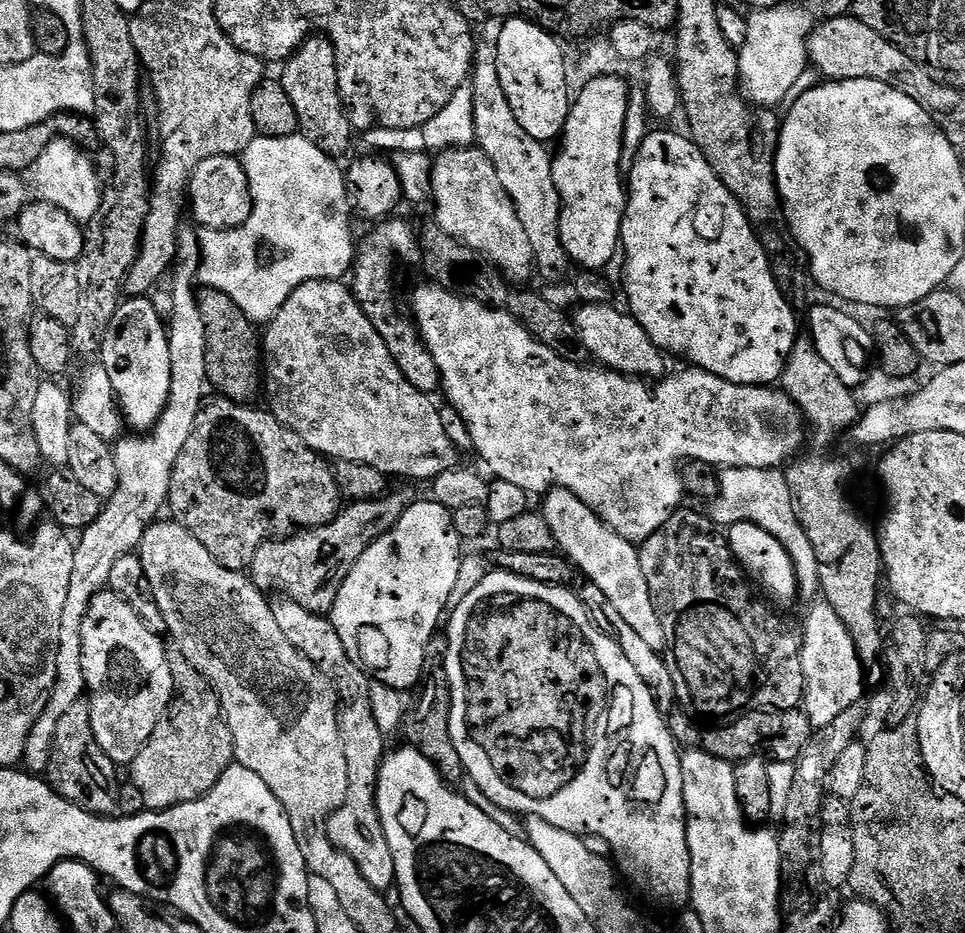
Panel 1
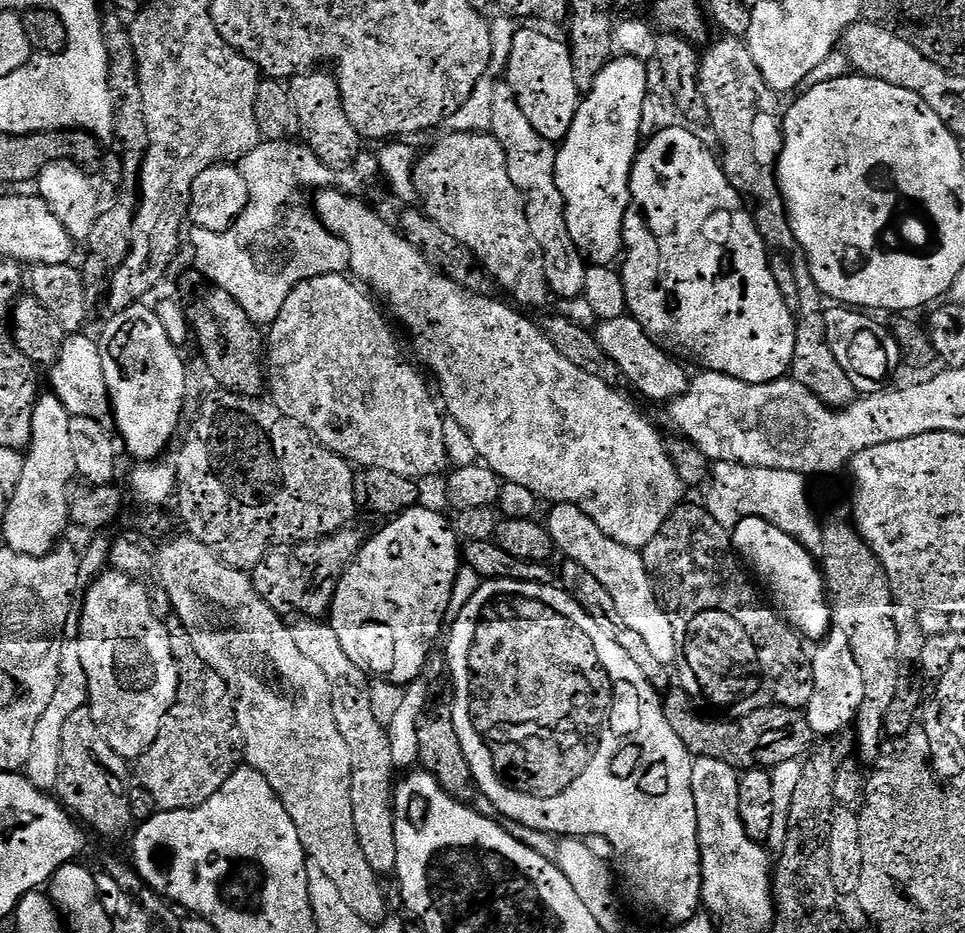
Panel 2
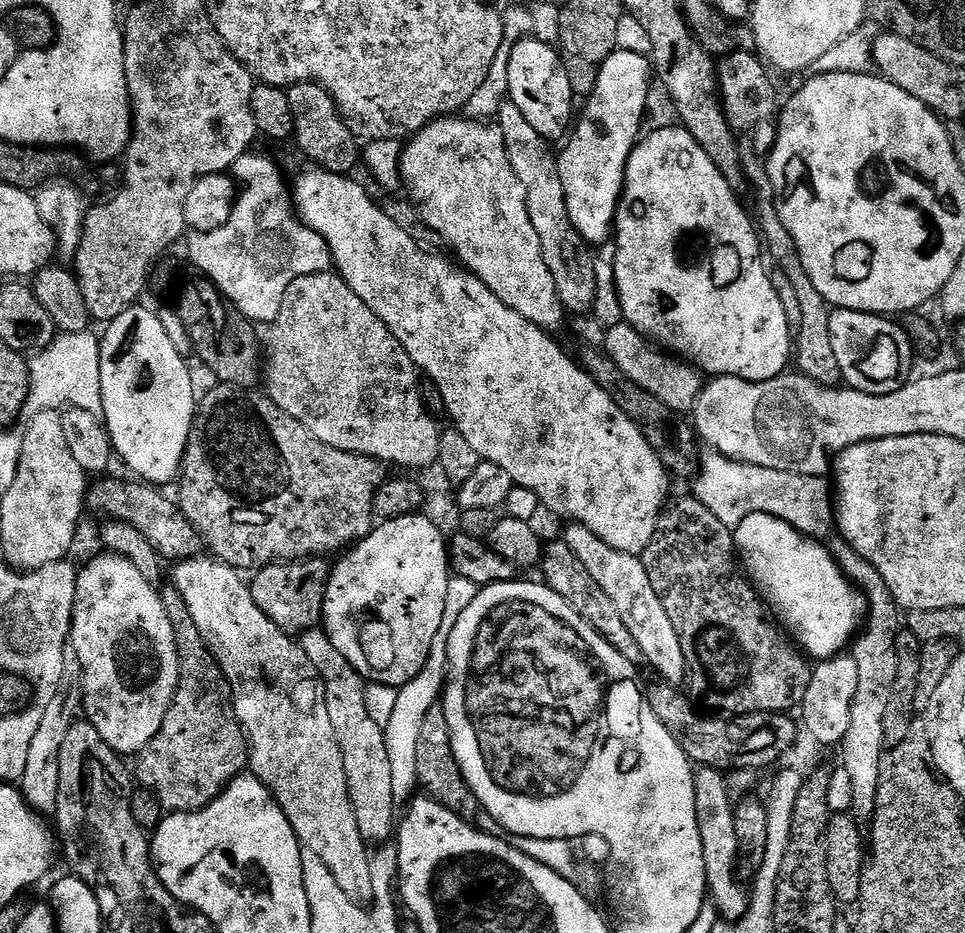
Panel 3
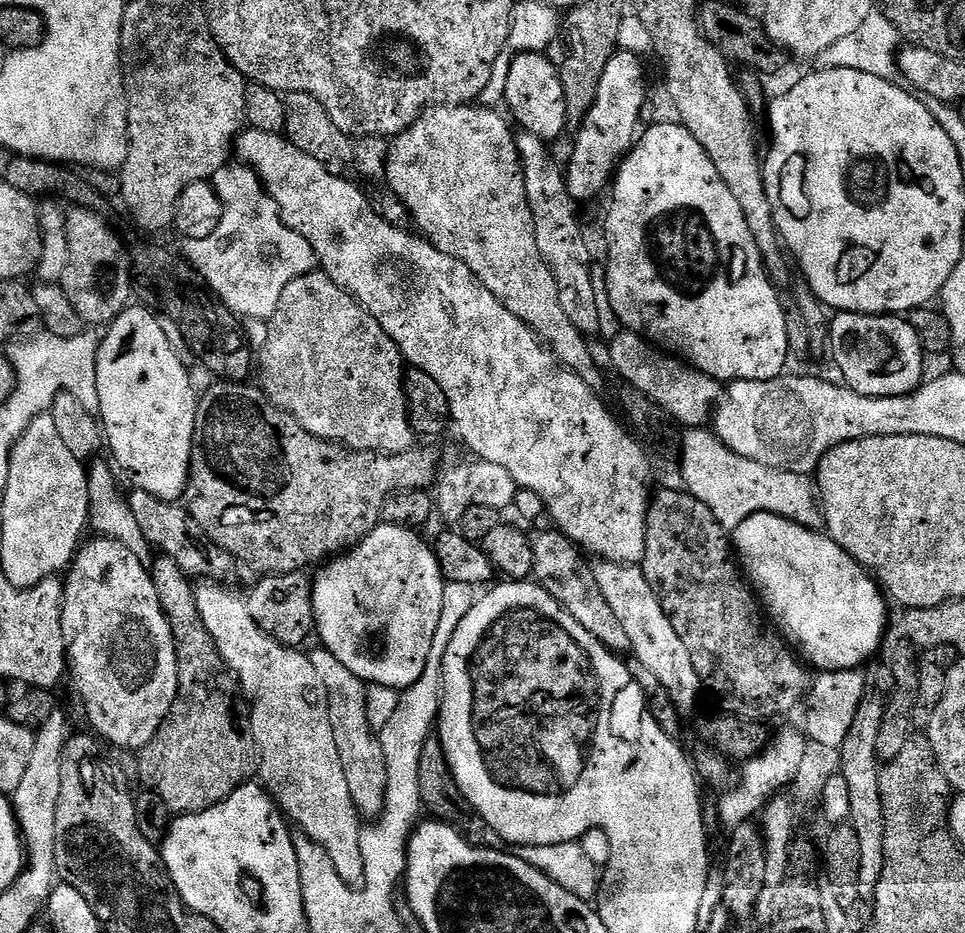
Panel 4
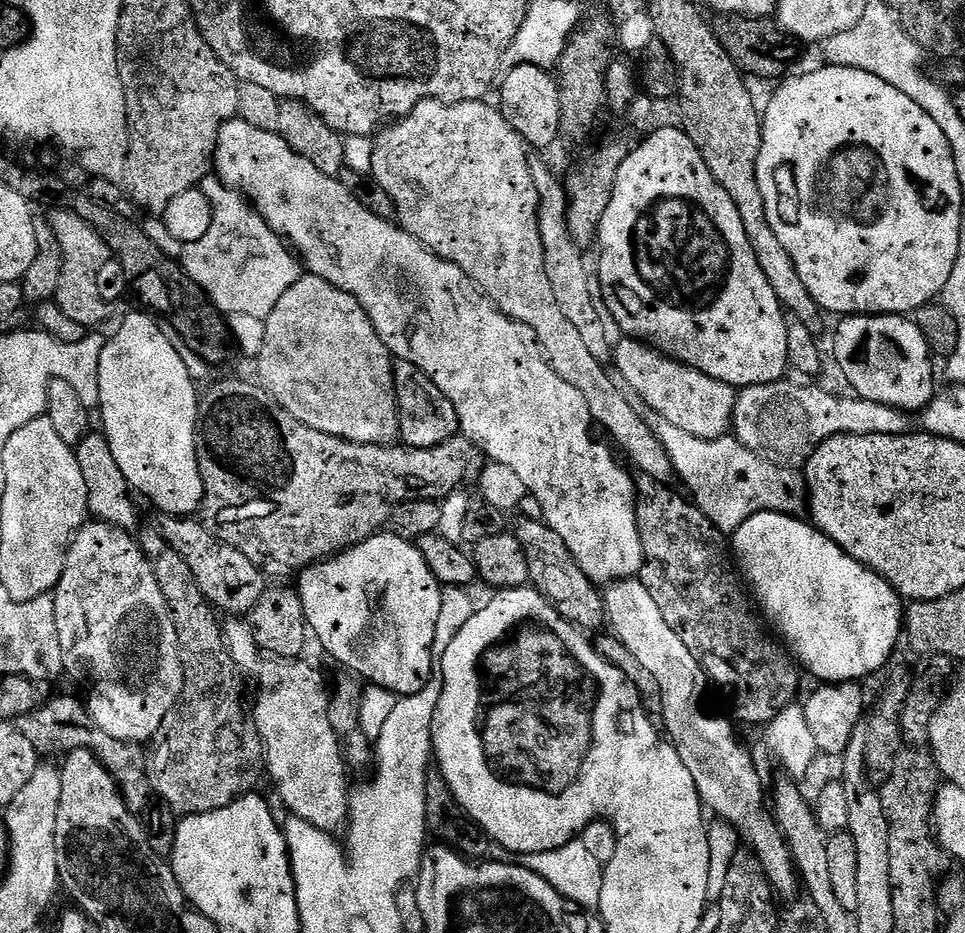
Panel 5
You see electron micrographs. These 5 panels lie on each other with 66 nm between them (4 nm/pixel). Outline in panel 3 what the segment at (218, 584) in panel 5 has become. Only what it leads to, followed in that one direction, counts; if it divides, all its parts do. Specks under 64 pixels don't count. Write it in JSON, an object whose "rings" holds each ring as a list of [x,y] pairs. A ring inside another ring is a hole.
{"rings":[[[100,480],[91,485],[86,493],[86,508],[96,516],[108,516],[109,521],[129,524],[150,544],[165,561],[179,562],[199,557],[202,541],[192,525],[180,513],[175,499],[167,500],[163,491],[143,482],[123,484],[120,480]]]}

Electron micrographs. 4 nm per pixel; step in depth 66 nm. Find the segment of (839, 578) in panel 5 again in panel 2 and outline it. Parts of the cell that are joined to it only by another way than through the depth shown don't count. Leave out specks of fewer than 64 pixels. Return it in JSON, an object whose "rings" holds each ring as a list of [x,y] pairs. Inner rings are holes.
{"rings":[[[761,517],[744,518],[731,529],[730,535],[733,549],[742,557],[743,563],[745,560],[756,571],[757,578],[764,583],[763,591],[766,596],[768,591],[767,599],[777,613],[805,641],[823,641],[826,636],[824,630],[830,626],[829,605],[826,603],[825,580],[813,556],[790,534]]]}

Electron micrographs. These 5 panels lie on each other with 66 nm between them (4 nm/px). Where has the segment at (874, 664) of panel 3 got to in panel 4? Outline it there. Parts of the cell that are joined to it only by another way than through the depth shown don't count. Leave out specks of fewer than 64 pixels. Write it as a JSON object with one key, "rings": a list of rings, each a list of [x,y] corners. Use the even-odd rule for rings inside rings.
{"rings":[[[866,696],[859,704],[850,731],[839,748],[841,756],[839,775],[846,778],[846,787],[850,790],[850,814],[847,823],[851,824],[854,834],[858,834],[858,854],[860,855],[858,889],[860,888],[862,895],[868,897],[875,893],[876,883],[884,865],[884,819],[880,798],[882,764],[876,754],[878,731],[881,729],[883,713],[881,699]]]}

